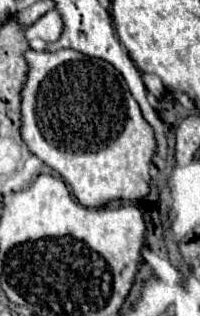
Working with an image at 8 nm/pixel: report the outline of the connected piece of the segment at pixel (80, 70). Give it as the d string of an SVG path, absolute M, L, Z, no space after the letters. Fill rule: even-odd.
M31 49L25 53L25 59L29 61L29 79L21 93L21 137L29 151L55 169L71 185L75 197L85 207L105 207L111 201L145 199L151 187L149 167L157 153L157 141L153 127L143 119L121 73L117 73L107 61L85 57L71 49L55 53L39 53Z

